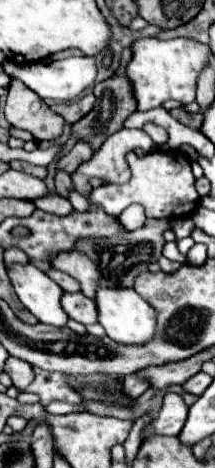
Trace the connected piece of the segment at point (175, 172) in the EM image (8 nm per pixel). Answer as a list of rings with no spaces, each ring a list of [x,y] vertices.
[[[154,151],[148,153],[148,157],[138,157],[136,153],[128,153],[128,165],[132,169],[132,177],[124,185],[112,185],[106,183],[92,191],[90,199],[98,203],[108,215],[120,215],[128,205],[140,203],[146,211],[146,217],[186,217],[190,215],[198,205],[198,193],[194,189],[194,175],[190,161],[180,151]]]

